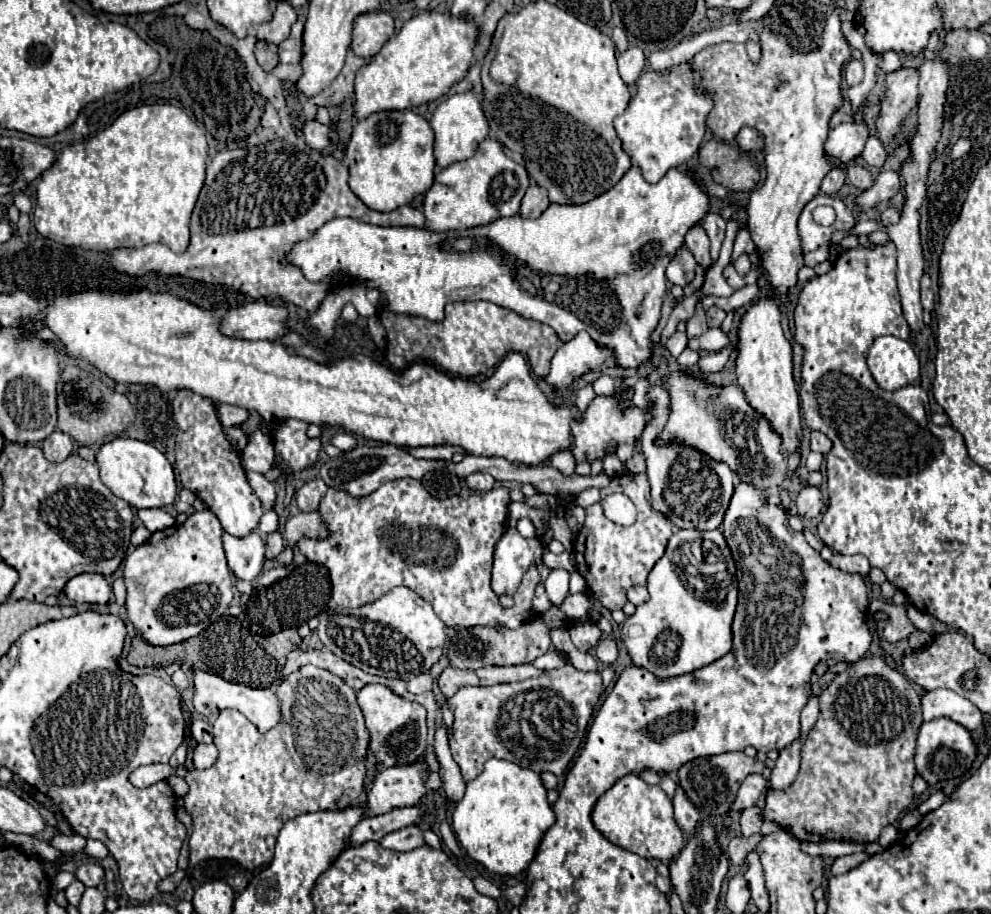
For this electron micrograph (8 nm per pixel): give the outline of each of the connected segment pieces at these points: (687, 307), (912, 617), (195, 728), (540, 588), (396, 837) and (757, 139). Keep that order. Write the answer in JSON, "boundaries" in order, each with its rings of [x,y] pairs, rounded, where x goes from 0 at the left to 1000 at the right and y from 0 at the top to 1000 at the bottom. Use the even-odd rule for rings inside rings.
{"boundaries":[[[[704,315],[700,322],[696,322],[694,326],[690,326],[688,330],[684,330],[680,335],[680,339],[676,344],[676,350],[674,350],[674,354],[672,354],[670,363],[668,363],[666,379],[672,380],[675,369],[682,363],[682,357],[684,357],[686,350],[692,352],[692,350],[696,350],[700,346],[700,339],[702,339],[702,333],[704,333],[706,326],[708,326],[708,315]]],[[[920,661],[914,665],[914,674],[916,674],[916,678],[918,678],[926,689],[936,691],[938,696],[947,696],[947,694],[949,694],[949,691],[945,691],[945,689],[942,689],[938,674],[936,674],[936,672],[932,672],[932,670],[928,670],[928,667],[924,667]]],[[[196,788],[192,794],[192,801],[200,814],[212,814],[214,812],[214,794],[206,788]]],[[[545,637],[545,639],[541,641],[539,654],[537,654],[537,665],[539,665],[541,670],[549,670],[549,667],[553,667],[555,663],[557,663],[557,661],[555,661],[555,656],[553,656],[551,648],[549,648],[549,639]]],[[[410,904],[410,906],[404,906],[400,910],[394,910],[390,912],[385,919],[383,919],[383,926],[385,928],[392,928],[392,930],[400,930],[400,932],[412,932],[412,930],[418,930],[422,926],[426,926],[428,919],[426,919],[426,908],[422,904]]],[[[749,140],[743,149],[743,158],[747,164],[767,164],[769,162],[769,149],[759,140]]]]}

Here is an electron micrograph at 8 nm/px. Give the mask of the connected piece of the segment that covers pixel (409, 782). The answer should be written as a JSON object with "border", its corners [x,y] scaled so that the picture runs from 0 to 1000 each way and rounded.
{"border":[[[430,834],[420,836],[420,840],[390,840],[385,842],[367,877],[367,893],[383,893],[398,884],[418,882],[430,867]]]}

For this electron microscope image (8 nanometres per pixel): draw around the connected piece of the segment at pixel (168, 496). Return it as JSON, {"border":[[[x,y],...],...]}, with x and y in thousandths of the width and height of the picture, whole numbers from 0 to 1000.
{"border":[[[117,479],[99,492],[97,508],[101,512],[103,527],[113,536],[113,540],[135,556],[168,556],[176,551],[180,543],[174,508],[153,486],[133,479]]]}

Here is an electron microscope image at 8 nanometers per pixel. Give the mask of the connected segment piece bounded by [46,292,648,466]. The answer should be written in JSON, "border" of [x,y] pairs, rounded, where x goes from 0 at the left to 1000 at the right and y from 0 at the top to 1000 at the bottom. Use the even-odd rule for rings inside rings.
{"border":[[[81,319],[77,324],[59,324],[46,337],[46,354],[63,372],[69,389],[79,389],[93,396],[117,418],[151,420],[165,429],[192,425],[218,442],[228,440],[248,449],[258,449],[266,460],[299,457],[311,464],[343,466],[369,481],[396,488],[420,490],[458,486],[466,488],[478,499],[507,499],[515,505],[543,510],[567,490],[577,490],[581,505],[589,501],[605,501],[609,499],[612,486],[624,488],[628,484],[640,484],[646,479],[654,462],[654,453],[648,446],[634,446],[628,451],[628,446],[634,442],[634,429],[628,431],[624,442],[620,435],[601,433],[589,455],[581,446],[559,446],[545,429],[535,405],[531,407],[531,394],[523,385],[515,385],[509,396],[505,396],[498,411],[484,416],[484,420],[480,416],[454,414],[438,400],[424,396],[400,409],[392,400],[383,400],[371,389],[345,392],[325,400],[293,387],[285,376],[279,374],[228,370],[220,363],[220,350],[214,346],[214,341],[172,322],[133,319],[133,324],[109,324],[109,319]]]}

